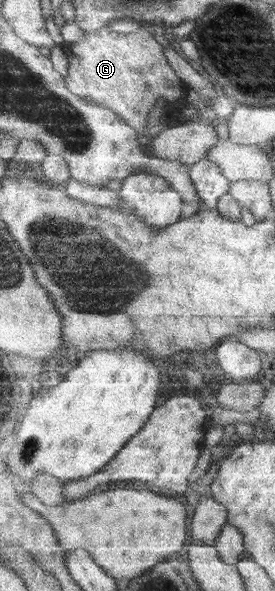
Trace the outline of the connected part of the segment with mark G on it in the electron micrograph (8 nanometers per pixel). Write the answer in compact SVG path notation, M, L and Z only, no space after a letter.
M143 27L130 34L117 34L109 28L89 32L83 29L83 40L69 44L71 48L71 74L63 79L72 94L114 110L129 126L136 129L149 123L149 114L155 111L159 98L164 99L164 106L169 104L185 104L185 96L189 86L173 70L166 58L161 40L157 40Z

